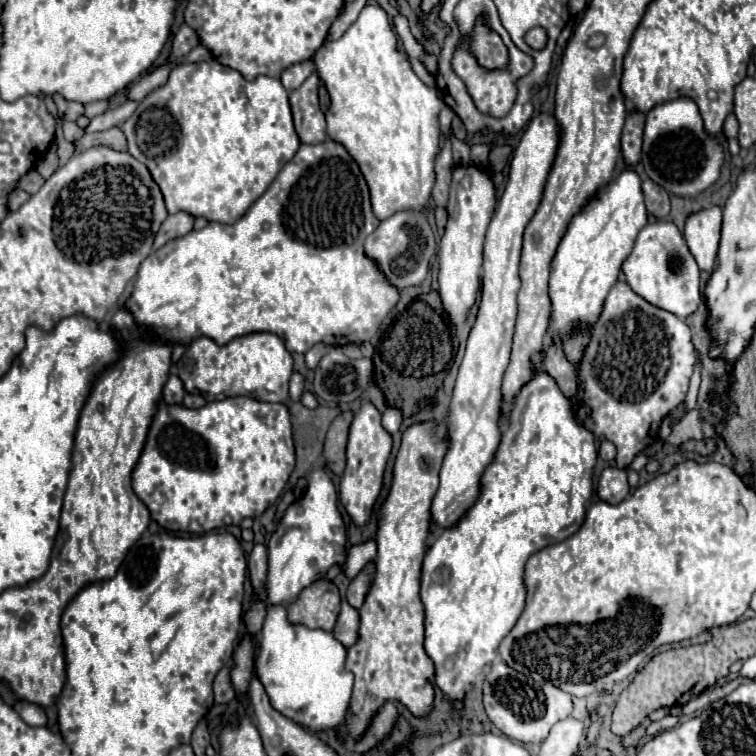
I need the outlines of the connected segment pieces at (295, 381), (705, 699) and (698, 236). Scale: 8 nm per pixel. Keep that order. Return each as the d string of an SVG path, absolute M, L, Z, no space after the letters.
M294 371L292 377L290 377L290 397L292 397L292 401L298 401L302 391L304 391L304 377L298 371Z
M736 677L736 679L732 679L732 681L728 681L726 685L722 685L722 687L718 687L718 689L708 689L708 691L704 691L704 693L700 693L698 697L694 697L694 699L690 699L686 705L682 705L682 715L692 715L692 711L696 711L696 709L706 709L712 701L718 701L718 699L722 699L722 697L726 697L728 693L732 693L738 685L744 685L744 683L752 683L754 679L748 679L748 677Z
M710 205L700 211L694 211L686 219L684 239L698 261L700 269L710 273L716 261L718 243L720 243L720 227L722 227L722 207Z

